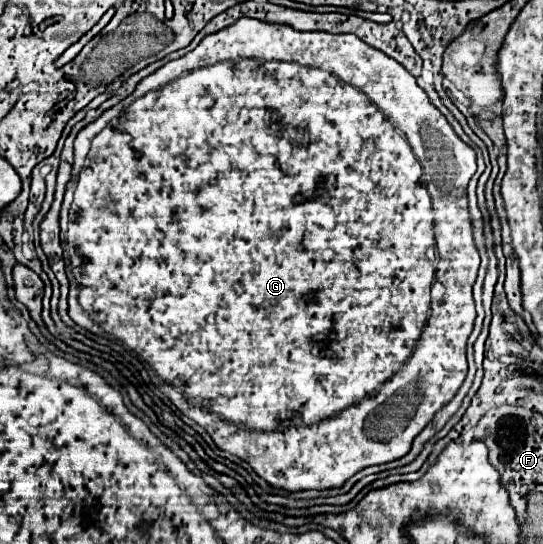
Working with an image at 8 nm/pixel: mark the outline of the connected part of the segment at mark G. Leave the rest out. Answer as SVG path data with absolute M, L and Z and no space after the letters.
M249 17L237 19L233 25L213 35L207 35L187 55L165 63L155 73L141 79L129 97L119 101L115 107L107 109L99 119L95 119L93 123L89 123L77 133L75 161L73 161L73 173L71 173L73 177L66 186L59 217L60 239L64 242L67 232L71 273L77 283L77 287L69 287L69 317L77 321L79 327L95 335L113 337L113 339L117 337L117 341L121 339L125 345L129 345L129 349L133 349L143 361L147 361L157 371L161 379L159 381L155 379L155 383L171 399L171 403L183 415L187 415L197 425L201 425L221 451L233 453L239 459L247 461L251 469L269 485L285 491L343 487L343 483L351 479L357 471L369 465L381 465L407 455L413 439L435 417L435 413L455 397L455 393L465 381L465 375L467 375L465 345L473 331L473 321L475 321L473 285L479 269L479 253L473 245L471 219L467 211L467 183L473 177L475 169L477 169L475 151L459 139L459 135L449 125L445 115L429 101L427 93L415 83L413 75L401 63L387 57L383 51L377 51L375 47L361 43L361 39L357 39L357 35L353 33L333 35L325 31L297 31L289 25L267 23L267 21L257 21Z

